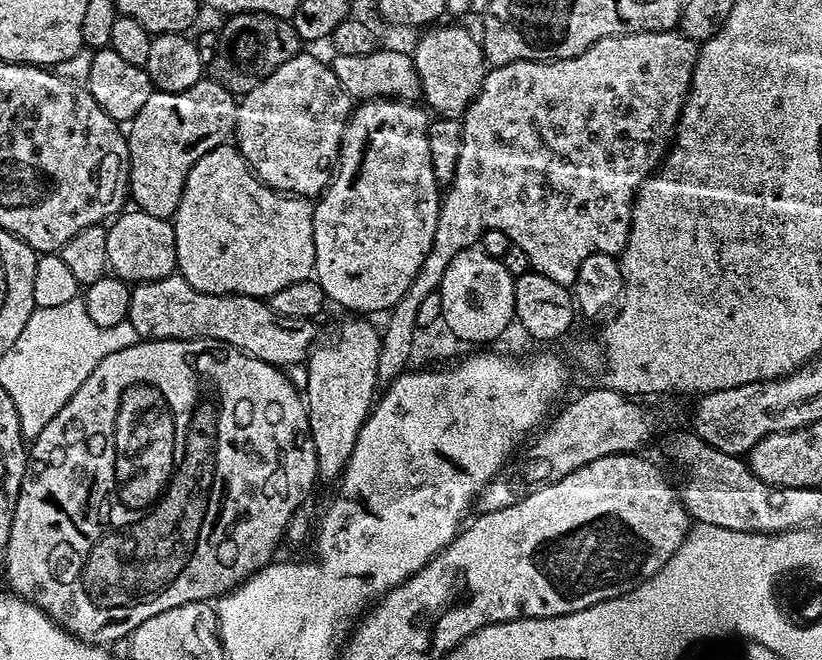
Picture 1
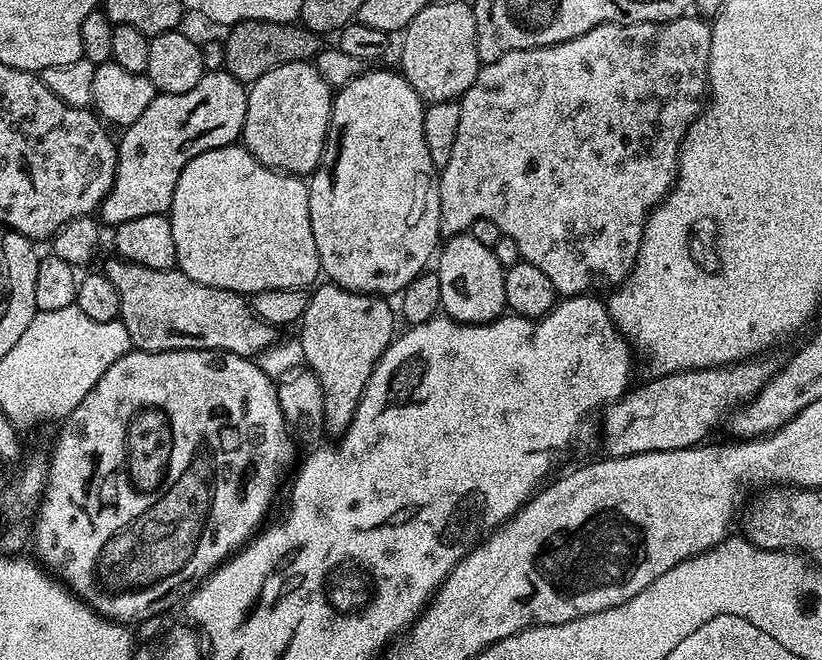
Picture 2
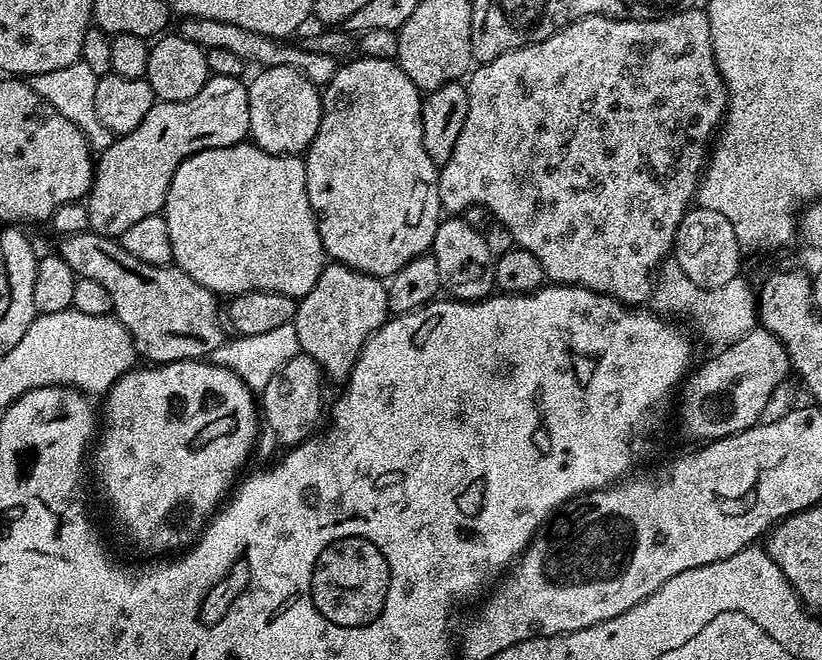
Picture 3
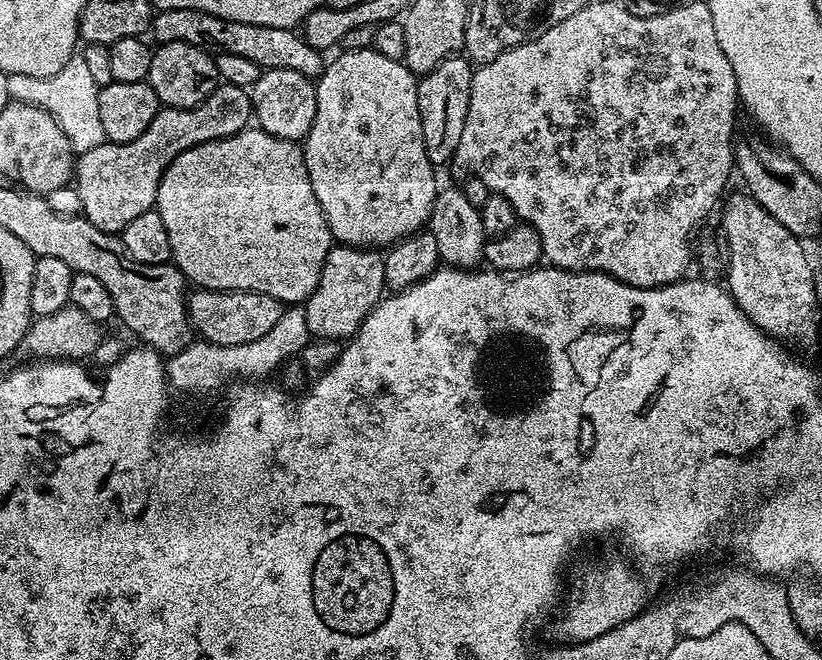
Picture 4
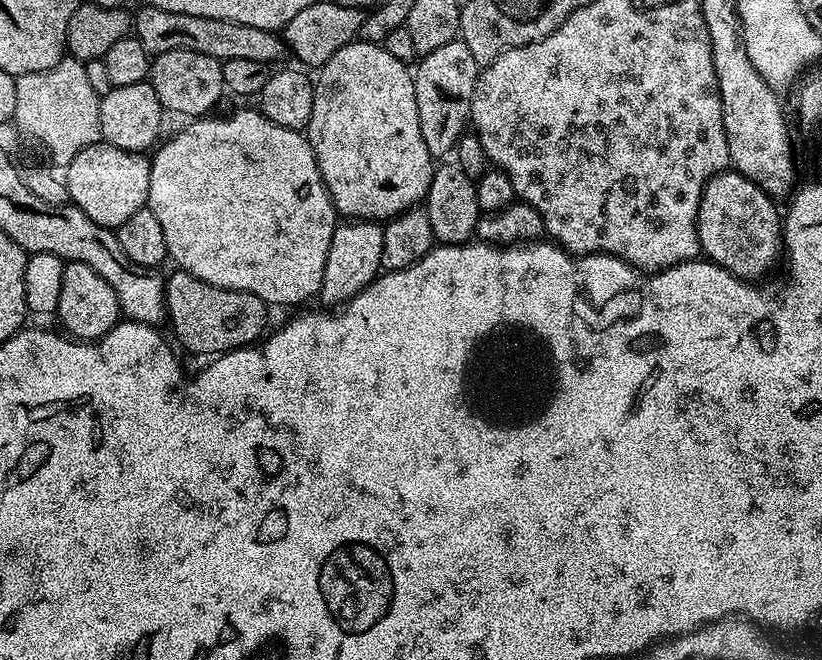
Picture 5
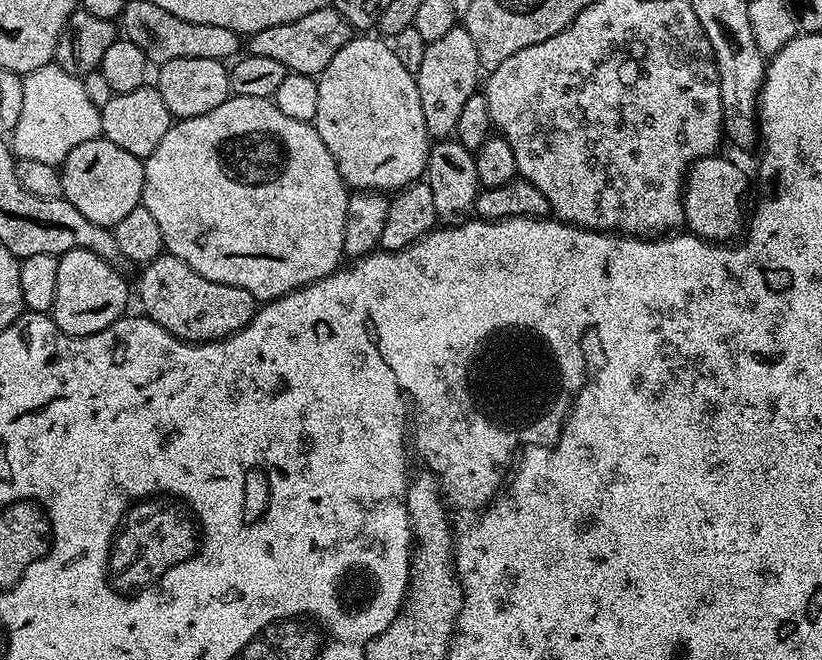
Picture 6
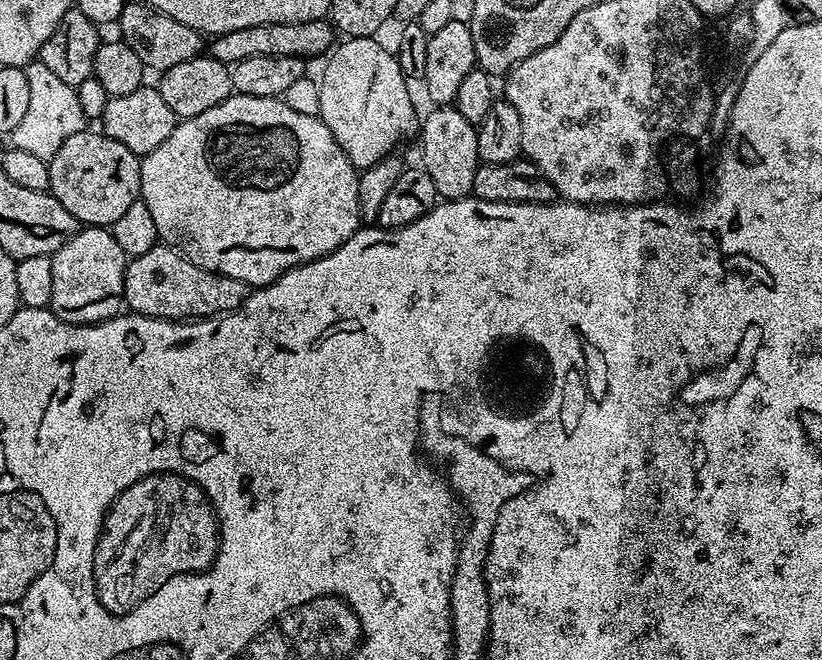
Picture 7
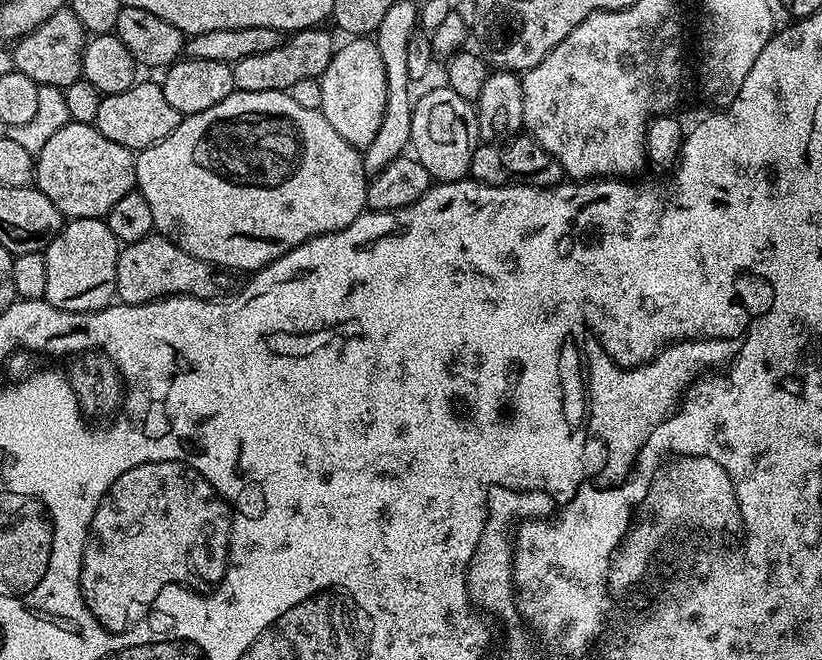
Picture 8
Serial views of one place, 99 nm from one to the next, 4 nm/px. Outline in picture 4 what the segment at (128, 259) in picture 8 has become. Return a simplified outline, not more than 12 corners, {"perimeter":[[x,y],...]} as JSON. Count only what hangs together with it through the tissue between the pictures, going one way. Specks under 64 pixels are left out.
{"perimeter":[[197,287],[188,320],[201,341],[257,341],[285,305],[270,294]]}

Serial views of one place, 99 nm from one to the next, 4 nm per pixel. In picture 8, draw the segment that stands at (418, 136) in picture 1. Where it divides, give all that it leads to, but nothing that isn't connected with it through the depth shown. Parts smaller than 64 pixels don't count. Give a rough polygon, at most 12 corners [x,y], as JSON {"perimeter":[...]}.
{"perimeter":[[372,38],[341,43],[318,77],[326,122],[368,148],[386,110]]}

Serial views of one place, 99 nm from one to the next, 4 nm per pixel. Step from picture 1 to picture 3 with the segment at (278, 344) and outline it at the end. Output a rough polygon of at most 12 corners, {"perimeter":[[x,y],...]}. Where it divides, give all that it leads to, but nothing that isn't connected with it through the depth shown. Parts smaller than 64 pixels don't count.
{"perimeter":[[91,230],[59,256],[158,365],[226,341],[217,293]]}

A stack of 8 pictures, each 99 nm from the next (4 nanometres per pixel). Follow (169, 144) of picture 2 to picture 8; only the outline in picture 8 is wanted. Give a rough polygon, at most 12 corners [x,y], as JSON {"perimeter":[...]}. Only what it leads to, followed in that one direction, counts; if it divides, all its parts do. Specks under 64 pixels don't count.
{"perimeter":[[70,122],[35,153],[65,218],[104,218],[136,188],[133,149]]}

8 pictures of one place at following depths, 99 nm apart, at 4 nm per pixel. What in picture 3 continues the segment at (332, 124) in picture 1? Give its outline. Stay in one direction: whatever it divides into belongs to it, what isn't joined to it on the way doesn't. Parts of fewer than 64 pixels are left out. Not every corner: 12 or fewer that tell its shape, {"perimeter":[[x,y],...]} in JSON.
{"perimeter":[[298,70],[250,80],[251,143],[307,153],[322,92]]}

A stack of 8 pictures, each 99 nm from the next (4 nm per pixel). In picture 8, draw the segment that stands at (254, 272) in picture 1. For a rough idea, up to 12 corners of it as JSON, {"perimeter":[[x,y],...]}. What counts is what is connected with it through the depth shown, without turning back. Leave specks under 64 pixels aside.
{"perimeter":[[235,91],[136,156],[153,229],[251,274],[368,208],[320,110]]}

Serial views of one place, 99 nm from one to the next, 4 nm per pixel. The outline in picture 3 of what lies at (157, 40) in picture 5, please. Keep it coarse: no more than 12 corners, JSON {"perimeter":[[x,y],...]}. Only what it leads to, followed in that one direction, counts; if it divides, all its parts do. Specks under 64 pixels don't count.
{"perimeter":[[190,16],[179,35],[199,48],[231,50],[245,65],[287,66],[312,84],[334,78],[330,54]]}

